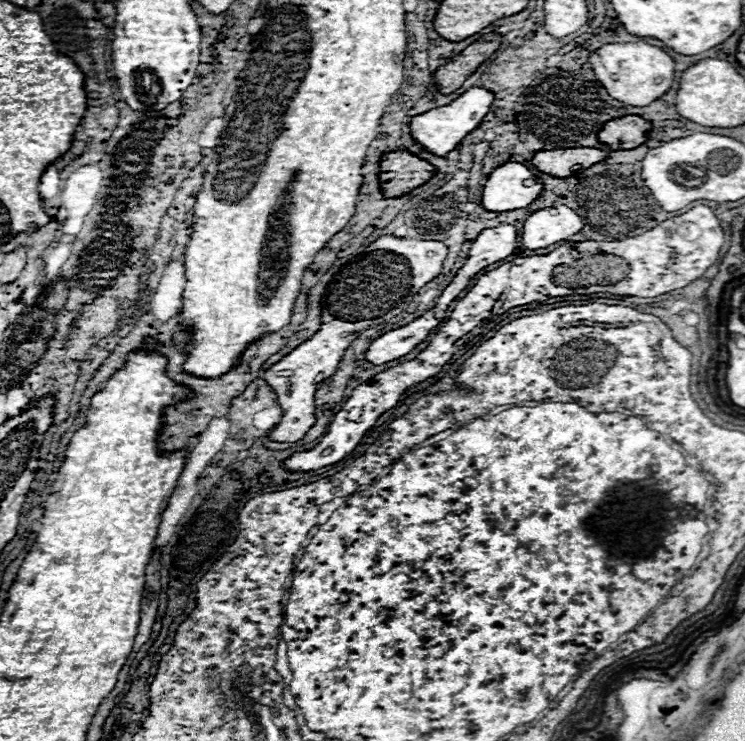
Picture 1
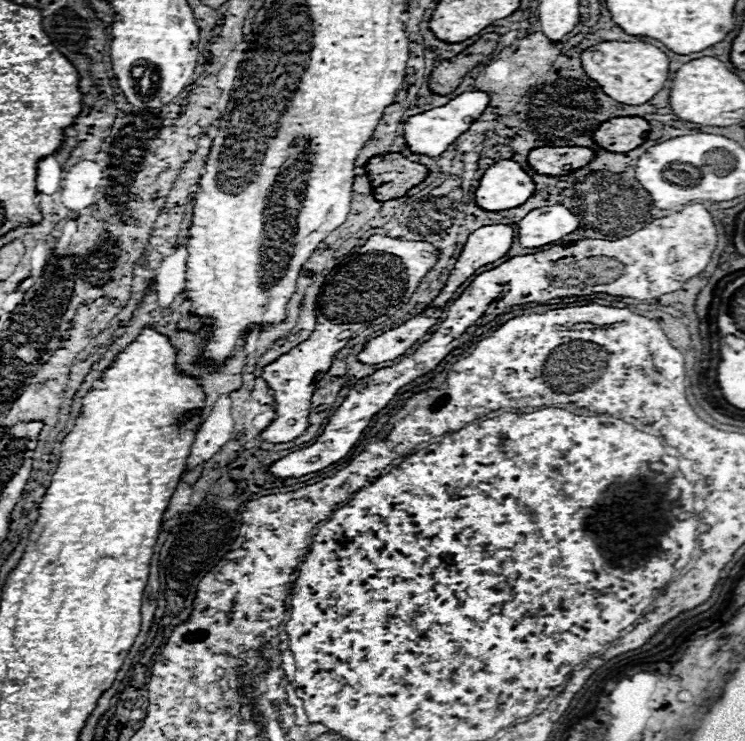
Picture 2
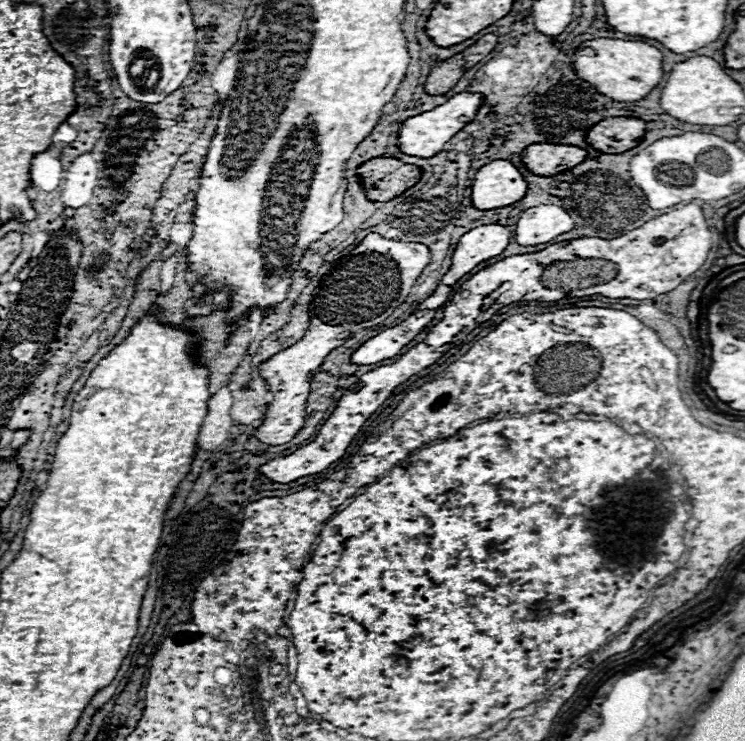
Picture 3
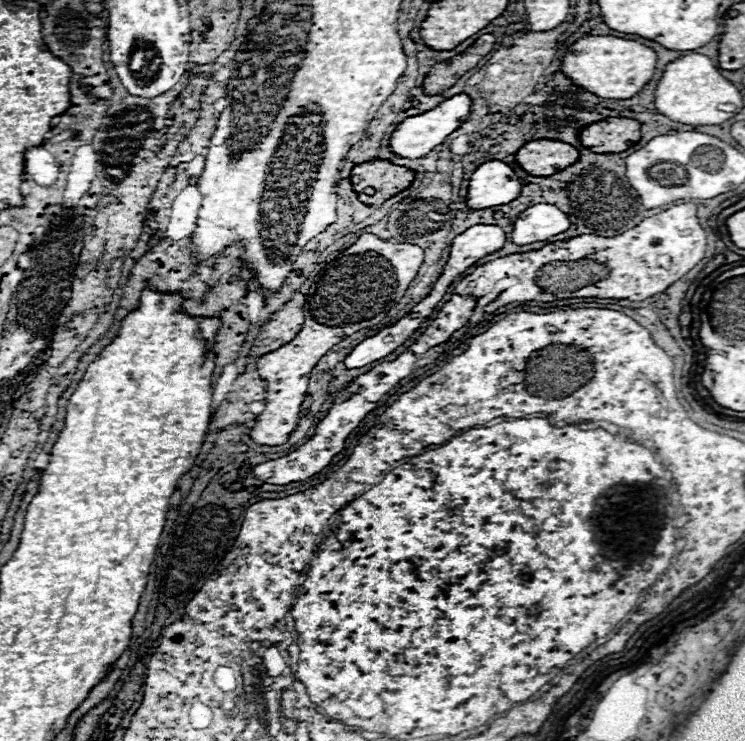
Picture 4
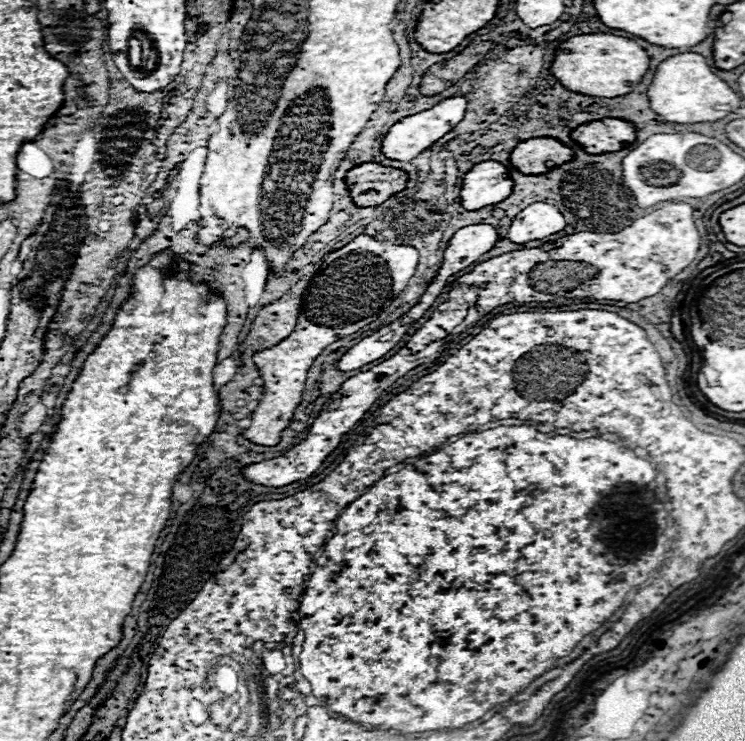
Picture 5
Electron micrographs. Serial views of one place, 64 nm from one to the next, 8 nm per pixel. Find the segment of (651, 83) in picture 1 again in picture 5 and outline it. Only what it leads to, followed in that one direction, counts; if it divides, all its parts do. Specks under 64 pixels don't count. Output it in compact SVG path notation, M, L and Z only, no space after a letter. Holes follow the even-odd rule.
M580 34L560 42L554 52L550 72L562 80L562 86L580 94L594 94L598 98L614 98L628 94L636 82L648 72L650 58L634 40L614 34Z

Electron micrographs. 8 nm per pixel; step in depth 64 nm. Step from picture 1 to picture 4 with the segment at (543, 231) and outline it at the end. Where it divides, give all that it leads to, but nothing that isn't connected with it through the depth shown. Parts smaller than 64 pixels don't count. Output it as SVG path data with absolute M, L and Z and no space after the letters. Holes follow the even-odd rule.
M536 204L518 214L510 232L510 240L518 246L524 246L530 242L540 242L550 236L556 236L568 230L568 226L568 216L554 204Z

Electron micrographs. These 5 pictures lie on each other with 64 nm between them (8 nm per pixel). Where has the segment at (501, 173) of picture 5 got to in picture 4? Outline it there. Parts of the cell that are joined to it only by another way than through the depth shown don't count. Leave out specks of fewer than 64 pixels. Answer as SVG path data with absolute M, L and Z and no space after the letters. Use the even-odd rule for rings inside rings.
M490 160L480 164L472 172L466 204L472 210L490 208L512 202L518 194L520 194L520 182L514 170L500 160Z

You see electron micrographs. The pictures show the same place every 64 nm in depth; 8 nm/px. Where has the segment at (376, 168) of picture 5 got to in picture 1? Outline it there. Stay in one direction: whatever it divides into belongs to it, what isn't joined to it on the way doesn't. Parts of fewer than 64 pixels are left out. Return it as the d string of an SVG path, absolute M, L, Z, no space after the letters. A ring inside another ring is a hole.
M406 150L386 152L380 156L380 190L384 198L398 198L412 188L426 184L434 176L434 166L412 156Z

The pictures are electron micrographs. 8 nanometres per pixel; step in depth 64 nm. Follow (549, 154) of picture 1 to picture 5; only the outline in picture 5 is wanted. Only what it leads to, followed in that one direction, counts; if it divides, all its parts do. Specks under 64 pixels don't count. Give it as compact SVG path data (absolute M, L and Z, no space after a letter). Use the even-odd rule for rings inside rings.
M530 138L520 142L512 154L510 164L522 174L546 174L572 158L572 150L554 138Z

